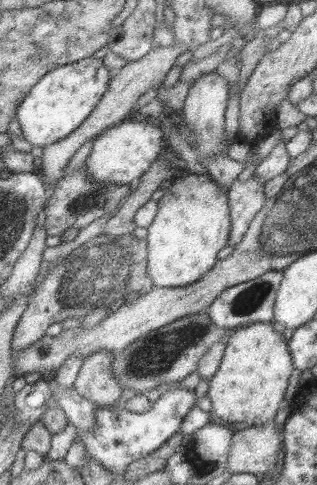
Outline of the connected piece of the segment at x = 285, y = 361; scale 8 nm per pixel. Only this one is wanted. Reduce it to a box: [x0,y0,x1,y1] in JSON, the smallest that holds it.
[208,322,293,428]

